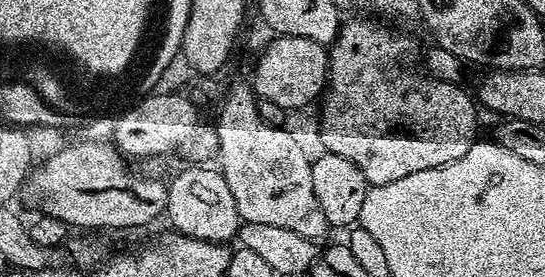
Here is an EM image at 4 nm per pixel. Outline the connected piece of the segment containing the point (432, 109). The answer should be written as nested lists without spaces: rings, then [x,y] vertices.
[[[351,17],[351,19],[340,26],[334,43],[329,47],[329,58],[327,60],[327,84],[325,94],[322,96],[323,112],[319,115],[319,139],[323,142],[322,150],[328,155],[345,157],[345,161],[353,161],[357,169],[365,177],[365,181],[371,187],[380,187],[389,181],[401,181],[401,177],[409,177],[409,173],[421,173],[421,169],[437,169],[441,165],[449,165],[449,161],[457,161],[457,157],[465,157],[469,149],[477,141],[475,130],[479,127],[479,115],[475,112],[477,103],[462,91],[459,83],[446,83],[440,79],[432,79],[426,74],[418,75],[415,71],[406,71],[399,62],[403,59],[403,54],[407,51],[407,39],[403,35],[398,35],[395,31],[390,31],[387,27],[382,27],[382,22],[371,17]]]

